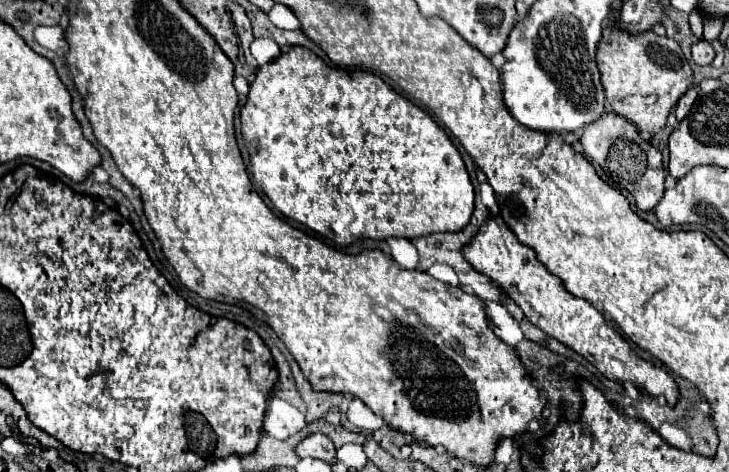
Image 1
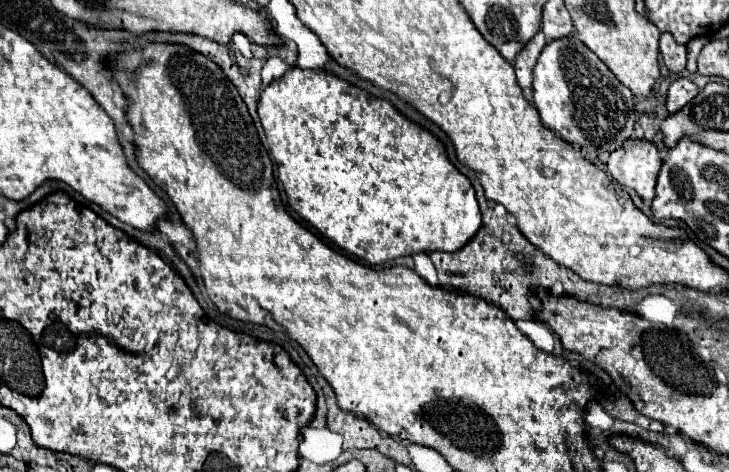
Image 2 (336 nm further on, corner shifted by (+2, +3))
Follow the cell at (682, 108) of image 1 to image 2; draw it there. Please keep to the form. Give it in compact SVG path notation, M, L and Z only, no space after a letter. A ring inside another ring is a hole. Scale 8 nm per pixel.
M679 78L669 86L667 92L667 110L669 114L681 110L691 98L695 98L697 94L697 86L689 80L689 78Z

